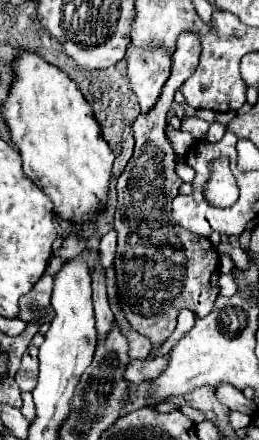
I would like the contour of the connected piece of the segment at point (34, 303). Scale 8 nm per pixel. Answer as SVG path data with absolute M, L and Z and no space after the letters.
M44 272L44 276L36 282L36 286L20 298L20 320L24 322L50 322L54 312L50 306L50 294L52 294L52 274Z

